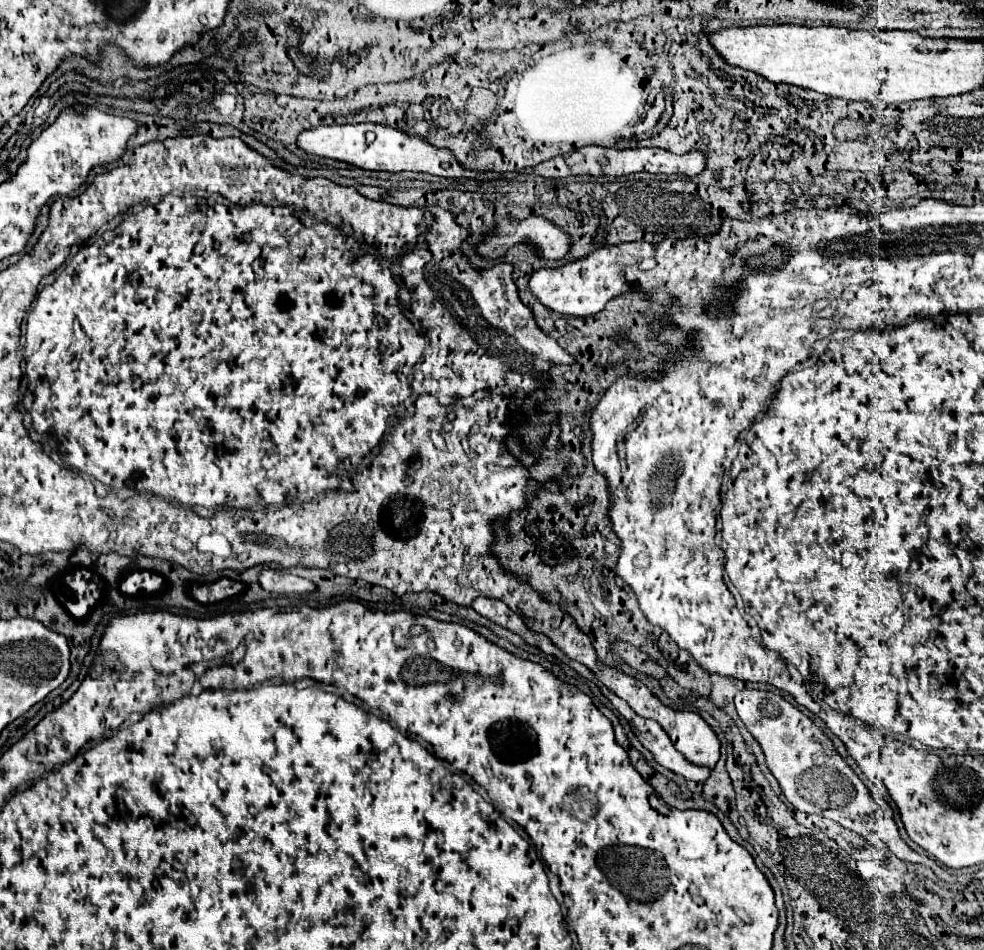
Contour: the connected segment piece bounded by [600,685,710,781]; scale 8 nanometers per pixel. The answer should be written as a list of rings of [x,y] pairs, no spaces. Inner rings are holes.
[[[600,685],[600,691],[612,701],[612,705],[624,715],[624,719],[632,725],[634,729],[634,735],[638,737],[638,741],[654,755],[654,759],[674,771],[676,775],[684,777],[684,779],[690,779],[690,781],[706,781],[708,775],[710,775],[710,769],[708,767],[698,767],[698,765],[692,765],[690,761],[686,761],[674,747],[674,743],[670,741],[670,737],[664,733],[664,729],[656,723],[656,721],[648,721],[640,715],[636,715],[620,697],[616,697],[610,689],[606,689],[604,685]]]

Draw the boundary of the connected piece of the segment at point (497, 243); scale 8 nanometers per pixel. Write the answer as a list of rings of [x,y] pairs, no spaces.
[[[528,217],[524,221],[506,219],[502,225],[496,225],[494,235],[488,237],[478,251],[486,257],[504,257],[506,249],[514,243],[538,245],[544,259],[560,259],[570,247],[568,235],[554,223],[542,217]]]

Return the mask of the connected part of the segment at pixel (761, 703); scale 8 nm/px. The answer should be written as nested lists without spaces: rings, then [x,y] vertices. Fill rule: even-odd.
[[[744,689],[736,695],[734,703],[746,729],[760,743],[768,769],[780,783],[786,799],[798,811],[832,819],[842,827],[856,831],[872,845],[878,847],[878,843],[884,843],[898,859],[910,861],[910,847],[898,833],[892,807],[888,803],[878,803],[872,797],[864,781],[848,767],[848,763],[836,751],[834,743],[810,717],[806,717],[798,707],[774,691]]]

